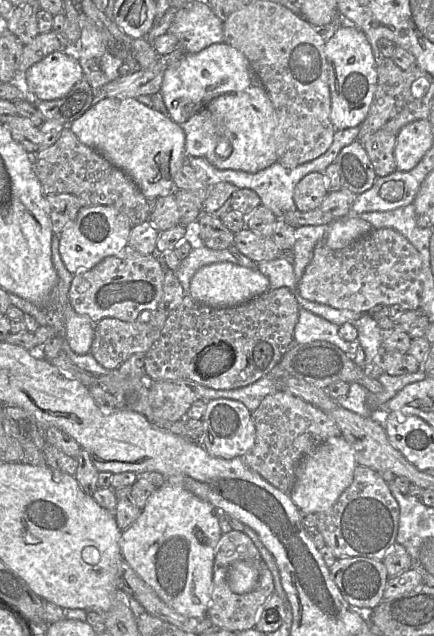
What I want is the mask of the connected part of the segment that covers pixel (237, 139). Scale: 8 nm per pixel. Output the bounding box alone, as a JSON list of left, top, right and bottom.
[160,42,277,173]

